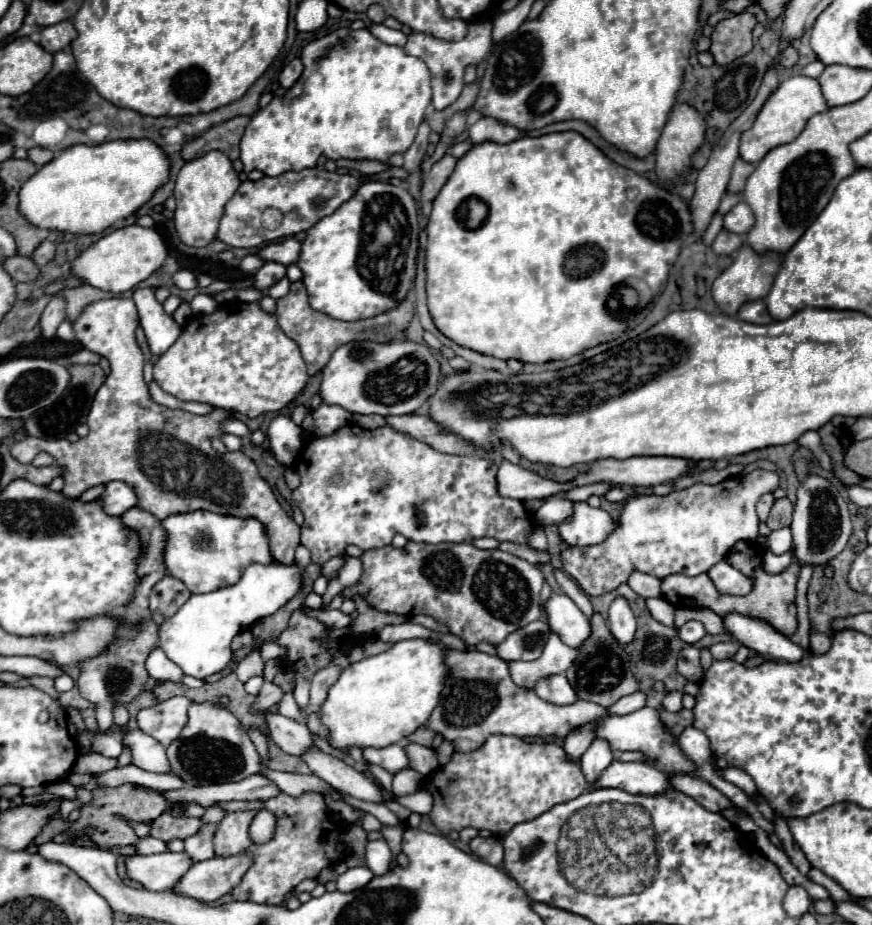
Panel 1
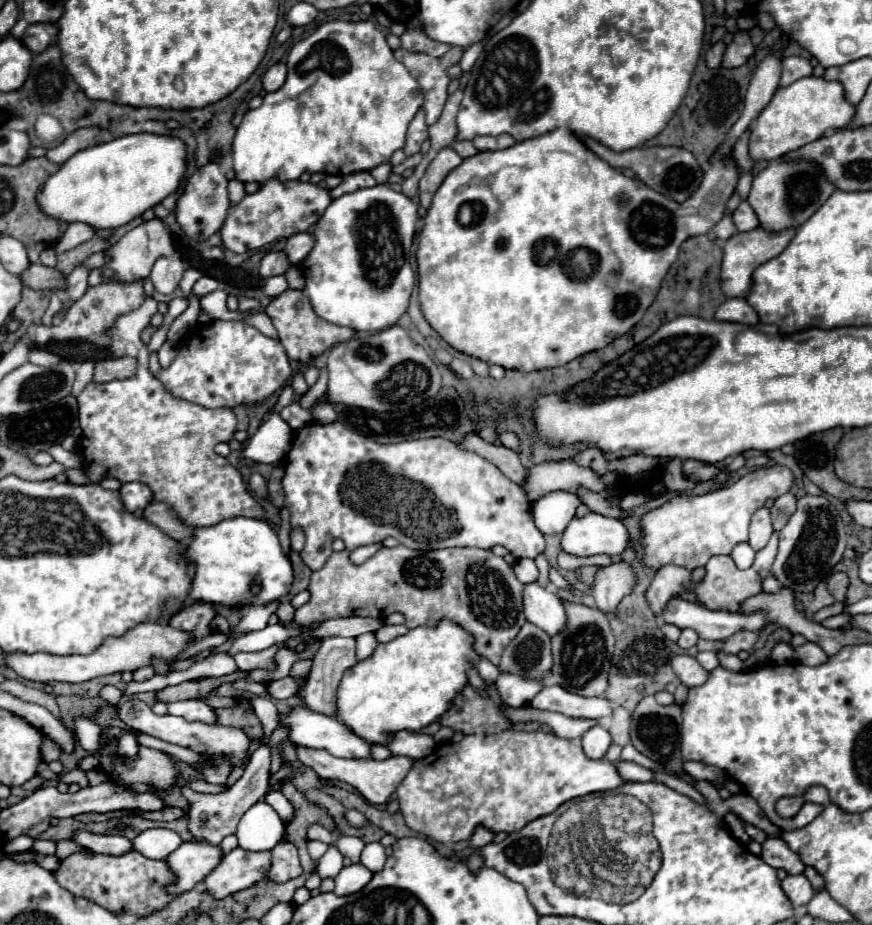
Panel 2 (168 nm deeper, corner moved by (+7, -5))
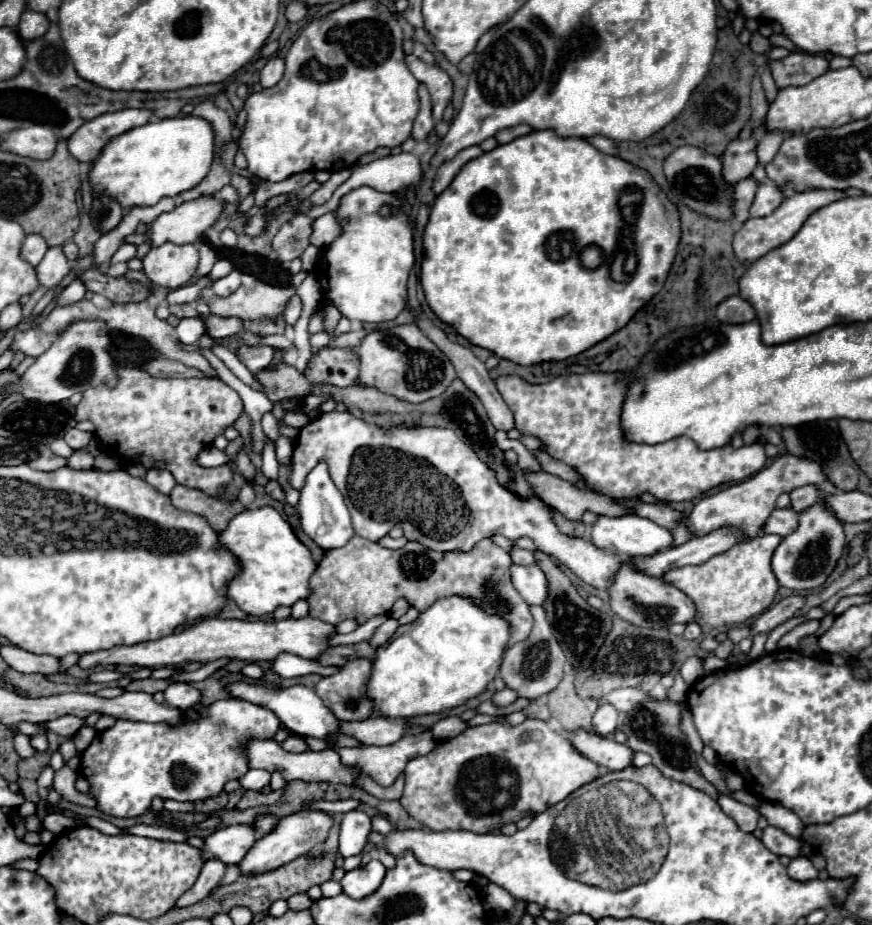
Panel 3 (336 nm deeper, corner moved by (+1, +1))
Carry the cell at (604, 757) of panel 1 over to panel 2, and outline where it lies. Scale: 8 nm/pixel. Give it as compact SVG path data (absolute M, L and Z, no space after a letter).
M594 725L582 735L582 749L590 759L602 759L610 747L610 733L604 725Z

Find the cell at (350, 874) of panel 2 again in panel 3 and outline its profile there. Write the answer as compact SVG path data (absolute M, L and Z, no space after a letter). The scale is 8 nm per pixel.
M372 859L368 865L348 871L340 883L346 895L354 899L362 899L380 887L384 873L386 873L386 867L378 859Z

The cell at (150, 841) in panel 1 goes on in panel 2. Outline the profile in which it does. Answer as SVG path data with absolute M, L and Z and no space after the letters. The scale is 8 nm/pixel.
M74 831L70 839L86 849L106 853L106 855L122 855L132 849L130 841L122 835L98 835L90 831Z

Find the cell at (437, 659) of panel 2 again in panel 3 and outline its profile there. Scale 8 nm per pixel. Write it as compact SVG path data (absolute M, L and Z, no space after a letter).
M464 597L438 599L430 609L408 625L400 625L394 639L378 647L372 661L372 673L364 685L366 697L372 701L372 711L390 719L408 719L430 713L450 711L468 699L480 695L496 677L502 661L504 645L508 643L508 623L498 615L488 615Z

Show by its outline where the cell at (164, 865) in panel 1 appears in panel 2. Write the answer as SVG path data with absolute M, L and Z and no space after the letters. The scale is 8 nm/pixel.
M190 841L190 843L182 843L166 861L170 865L170 871L174 871L174 875L178 877L178 881L170 887L166 887L166 891L170 893L184 893L194 889L198 883L202 883L206 879L206 875L222 861L222 847L220 845L212 845L206 841Z

